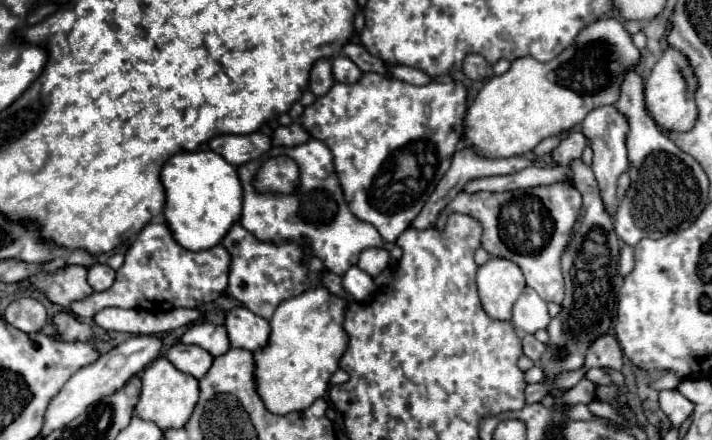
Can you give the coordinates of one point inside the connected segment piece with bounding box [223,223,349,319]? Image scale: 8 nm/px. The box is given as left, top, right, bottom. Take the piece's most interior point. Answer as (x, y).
(261, 273)

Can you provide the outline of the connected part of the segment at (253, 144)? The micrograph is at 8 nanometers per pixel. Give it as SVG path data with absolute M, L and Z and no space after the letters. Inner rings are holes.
M263 133L249 135L217 135L209 141L211 151L221 155L231 165L243 165L251 159L257 159L271 149L271 137Z

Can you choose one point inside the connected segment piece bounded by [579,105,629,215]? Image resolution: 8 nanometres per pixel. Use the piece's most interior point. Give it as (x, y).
(605, 127)

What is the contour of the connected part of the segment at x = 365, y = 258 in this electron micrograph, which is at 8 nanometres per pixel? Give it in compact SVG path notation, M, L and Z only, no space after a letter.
M365 249L359 257L357 267L363 269L367 275L375 277L379 275L389 263L389 253L385 249Z

